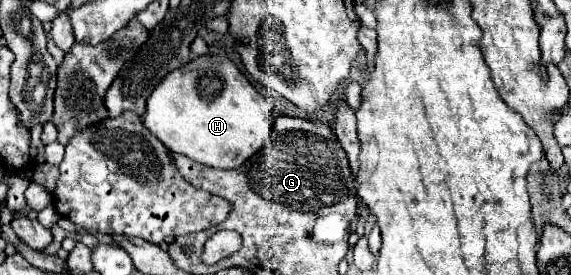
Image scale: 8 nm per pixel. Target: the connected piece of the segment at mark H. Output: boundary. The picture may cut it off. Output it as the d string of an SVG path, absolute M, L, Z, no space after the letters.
M199 56L169 72L147 98L145 128L171 152L213 168L237 168L259 152L275 118L274 98L263 96L227 56Z

